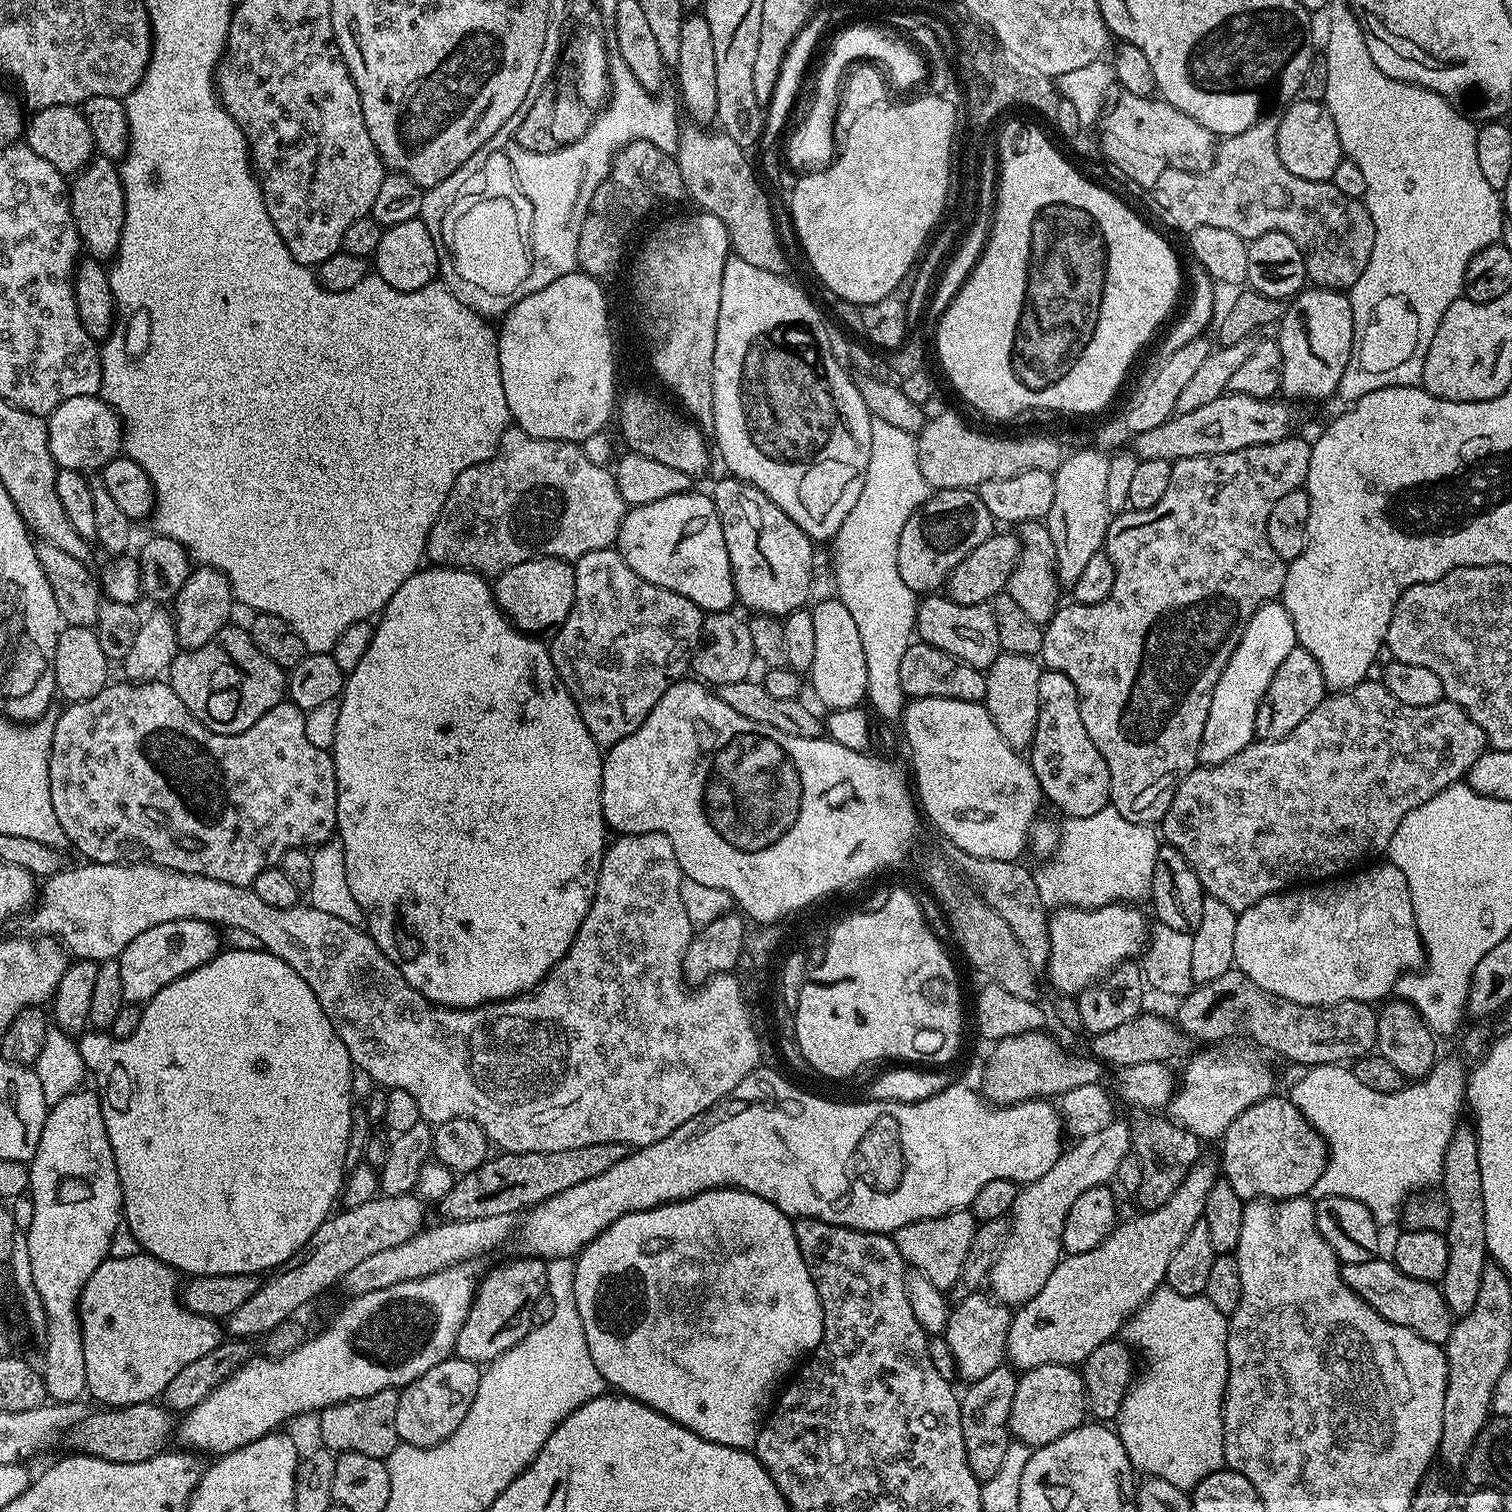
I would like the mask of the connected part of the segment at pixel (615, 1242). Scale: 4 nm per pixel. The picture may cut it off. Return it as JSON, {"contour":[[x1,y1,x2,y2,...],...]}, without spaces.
{"contour":[[709,1188,707,1192,699,1192,688,1200,673,1200,671,1204,631,1212,615,1220,606,1231,598,1234,598,1238,581,1248,575,1261,574,1302,578,1302,578,1314,582,1317,582,1330,586,1330,590,1358,594,1358,594,1366,598,1366,598,1374,602,1374,605,1385,612,1387,613,1384,617,1393,658,1410,666,1418,686,1426,686,1430,722,1446,748,1450,755,1445,781,1387,780,1379,822,1342,822,1306,814,1278,810,1278,810,1270,806,1270,806,1262,798,1246,793,1217,753,1192,743,1192,740,1188]]}

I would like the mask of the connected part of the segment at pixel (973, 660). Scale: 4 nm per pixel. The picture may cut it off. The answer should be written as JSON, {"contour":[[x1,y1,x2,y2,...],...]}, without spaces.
{"contour":[[928,594,919,601,915,635,923,643,981,670,989,668,1001,654,998,622,994,622,991,607,983,604,962,606,958,602,949,600,944,594]]}

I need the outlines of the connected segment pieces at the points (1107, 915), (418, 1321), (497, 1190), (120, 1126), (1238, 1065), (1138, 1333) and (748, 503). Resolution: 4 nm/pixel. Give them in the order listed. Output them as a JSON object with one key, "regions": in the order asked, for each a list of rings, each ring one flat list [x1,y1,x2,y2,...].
{"regions":[[[1121,902,1101,908,1062,907,1049,915,1050,958,1046,976,1052,979,1060,994,1083,992,1093,983,1092,976,1099,977,1145,951,1150,924,1136,908,1131,903]],[[472,1262,451,1264,429,1276,398,1282,398,1286,386,1286,386,1290,370,1290,370,1294,353,1296,325,1332,318,1333,313,1340,312,1337,305,1339,290,1354,279,1358,261,1354,257,1360,249,1359,226,1377,206,1399,183,1413,181,1420,184,1421,178,1424,178,1440,180,1436,184,1443,181,1445,200,1454,233,1452,268,1432,277,1431,291,1416,300,1416,303,1412,316,1414,330,1404,366,1398,387,1388,399,1390,414,1382,414,1378,426,1374,430,1366,438,1366,438,1362,453,1355,458,1330,462,1322,466,1322,466,1314,478,1291,474,1265]],[[596,1143,594,1146,553,1152,501,1151,496,1154,500,1156,493,1155,482,1166,463,1173,443,1200,439,1201,438,1208,448,1212,449,1221,494,1218,494,1214,516,1214,531,1208,533,1204,540,1204,550,1196,556,1196,570,1186,597,1177,621,1161,629,1151,627,1145,620,1143]],[[236,948,227,951,221,951,208,964,158,990,143,1005,144,1013,138,1016,138,1030,125,1035,125,1040,115,1040,108,1036,112,1034,100,1030,85,1031,78,1040,84,1067,91,1079,92,1076,96,1079,95,1087,102,1101,102,1118,106,1122,106,1134,114,1150,114,1162,122,1186,123,1223,147,1255,170,1265,177,1273,184,1275,185,1272,188,1278,233,1276,247,1272,264,1274,279,1269,295,1252,302,1250,302,1246,306,1246,314,1230,322,1226,341,1199,346,1175,343,1163,354,1111,354,1065,342,1038,338,1038,334,1026,330,1026,326,1010,322,1010,318,998,314,998,314,990,306,986,298,970,286,966,286,962,273,952,247,952]],[[1196,1056,1188,1064,1184,1072,1184,1080,1177,1087,1173,1097,1166,1105,1166,1112,1177,1124,1183,1124,1186,1130,1190,1130,1201,1141,1208,1142,1215,1138,1223,1137,1224,1131,1242,1114,1242,1110,1249,1108,1254,1102,1264,1100,1267,1096,1273,1095,1272,1072,1263,1068,1260,1064,1243,1064,1240,1060,1227,1060,1224,1056]],[[1167,1286,1155,1288,1125,1321,1123,1339,1144,1355,1144,1373,1135,1377,1124,1396,1120,1414,1114,1421,1114,1430,1120,1435,1122,1446,1126,1446,1126,1454,1137,1473,1145,1472,1145,1477,1157,1476,1170,1482,1170,1486,1191,1490,1208,1473,1225,1467,1224,1391,1228,1385,1228,1322,1225,1312,1218,1310,1207,1296,1183,1296]],[[727,478,728,480,720,480,716,484,716,489,710,492,713,500,716,501,716,509,718,510,718,518,722,522,722,534,726,538,726,550,730,558,730,566,732,567,732,581,734,582,734,590,736,591,736,600,744,603,749,608,749,613,759,614,762,616,775,616,783,618,789,616,791,612,796,612,800,608,805,607,809,602,808,595,812,592,812,547,813,541,799,526,786,515,778,506,774,506,774,502,770,502,770,498,766,498,766,494,762,494,762,490,758,490,754,486,745,484,743,480,735,478]]]}

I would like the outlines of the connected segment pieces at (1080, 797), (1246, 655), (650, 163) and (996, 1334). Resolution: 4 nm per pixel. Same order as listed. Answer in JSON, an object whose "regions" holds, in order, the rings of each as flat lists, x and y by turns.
{"regions":[[[1051,670,1041,671,1038,678,1038,726,1034,730,1034,738,1030,749,1030,763,1040,783,1040,790,1045,801,1048,800,1065,817,1086,818,1110,804,1110,770,1098,754,1098,746,1090,742,1090,734,1086,734,1086,726,1082,726,1082,710,1078,706,1078,690,1066,674]],[[1269,602,1253,614,1226,670,1222,670,1222,678,1218,678,1218,686,1214,686,1210,714,1202,730,1201,765,1226,762,1257,739,1256,715,1266,686,1270,686,1270,678,1274,678,1278,666,1282,666,1282,658,1297,646,1294,622,1290,622,1290,614,1283,603]],[[632,140,625,144,613,155,612,168,598,186,580,227,576,247,579,271,597,278,614,275,624,260,624,247,627,246,628,235,635,230,636,223,656,206,678,202,685,199,686,195,681,171,665,149,648,140]],[[977,1290,966,1298,956,1300,951,1305,948,1321,942,1337,956,1363,957,1377,964,1382,986,1378,990,1370,1005,1363,1008,1350,1008,1327,1012,1322,1012,1312,1005,1305,997,1302,991,1295]]]}

